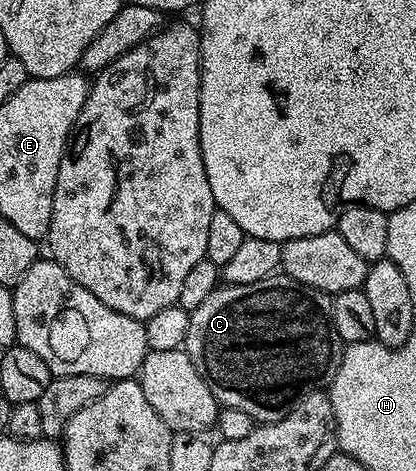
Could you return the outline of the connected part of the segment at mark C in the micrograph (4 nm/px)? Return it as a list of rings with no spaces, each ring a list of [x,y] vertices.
[[[275,273],[264,281],[252,281],[252,285],[232,285],[231,283],[219,285],[215,291],[208,293],[207,299],[202,304],[196,305],[196,309],[190,312],[188,337],[184,344],[184,350],[222,407],[240,409],[242,412],[248,413],[248,417],[252,417],[255,424],[280,421],[284,417],[288,417],[288,413],[292,413],[292,409],[296,409],[296,405],[300,405],[300,401],[304,401],[304,397],[321,391],[329,385],[336,377],[336,369],[340,369],[344,344],[340,333],[336,333],[334,328],[330,301],[329,294],[308,285],[300,285],[300,281],[288,278],[285,273]]]

